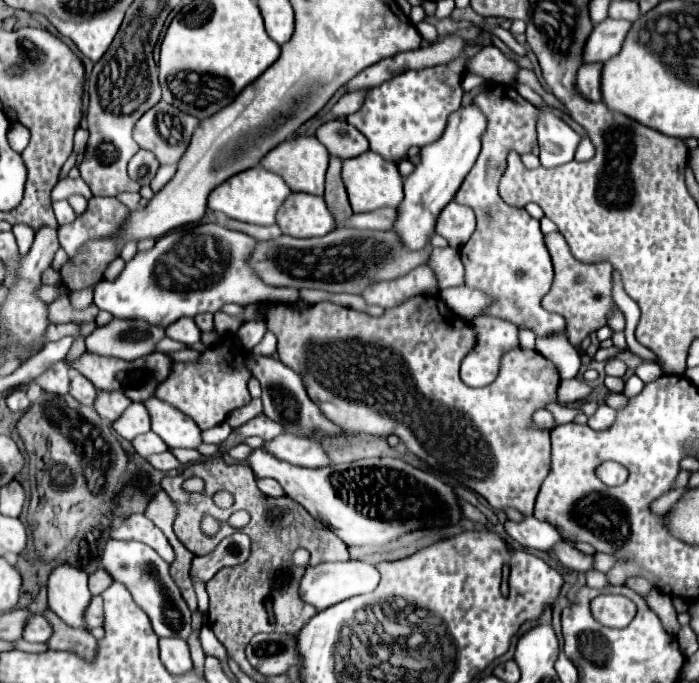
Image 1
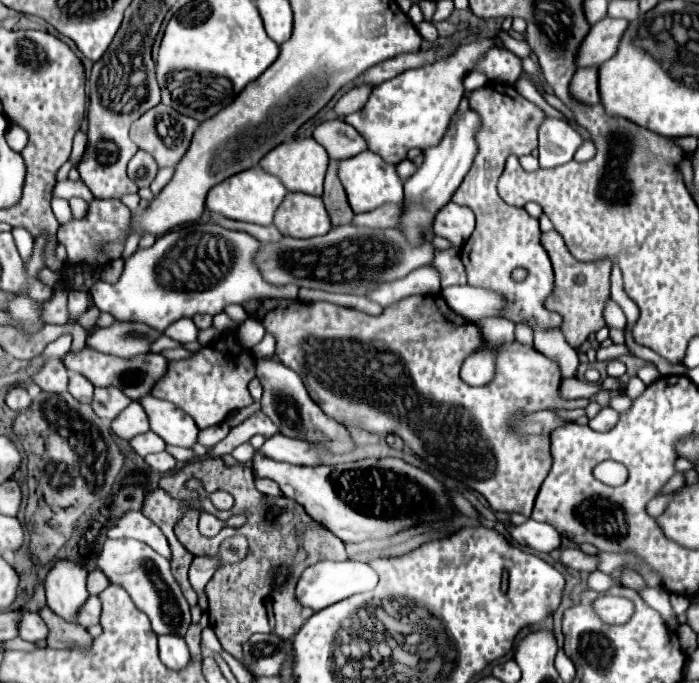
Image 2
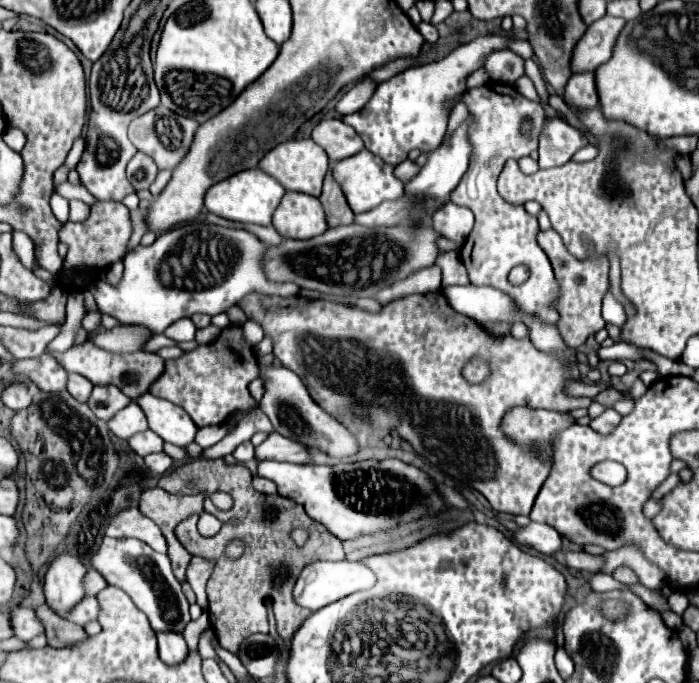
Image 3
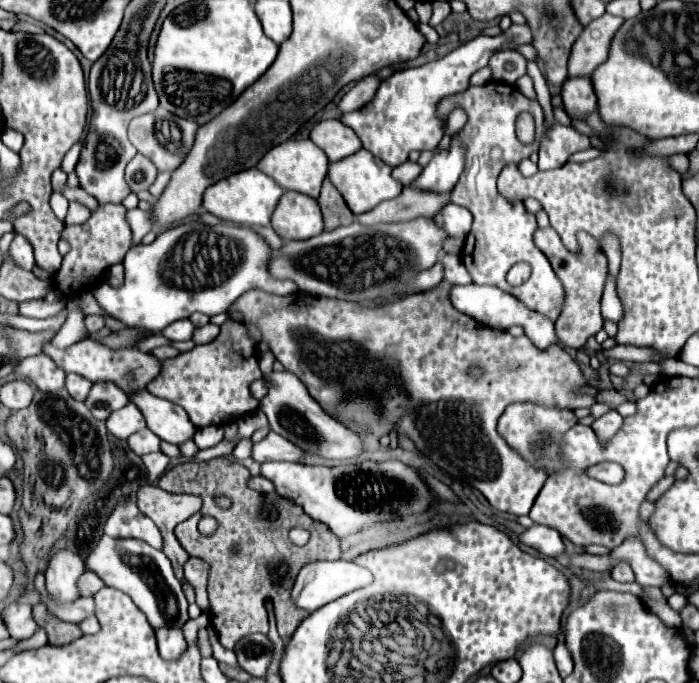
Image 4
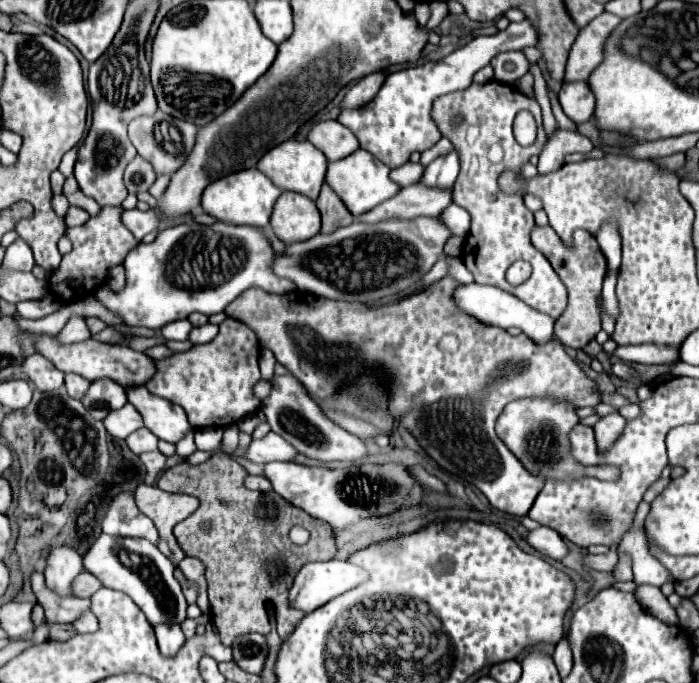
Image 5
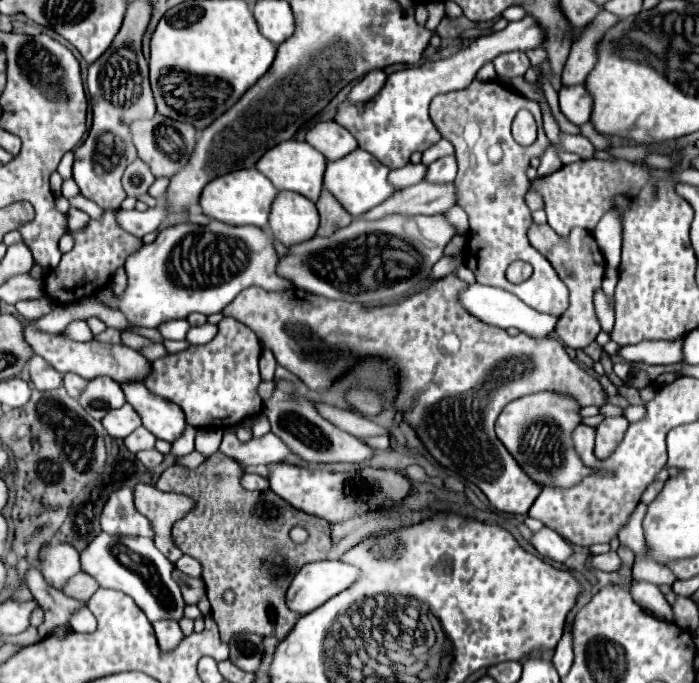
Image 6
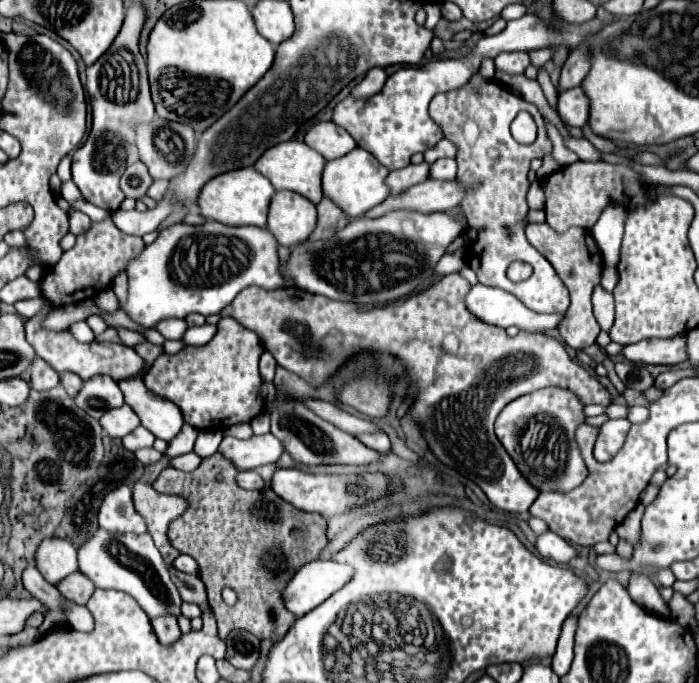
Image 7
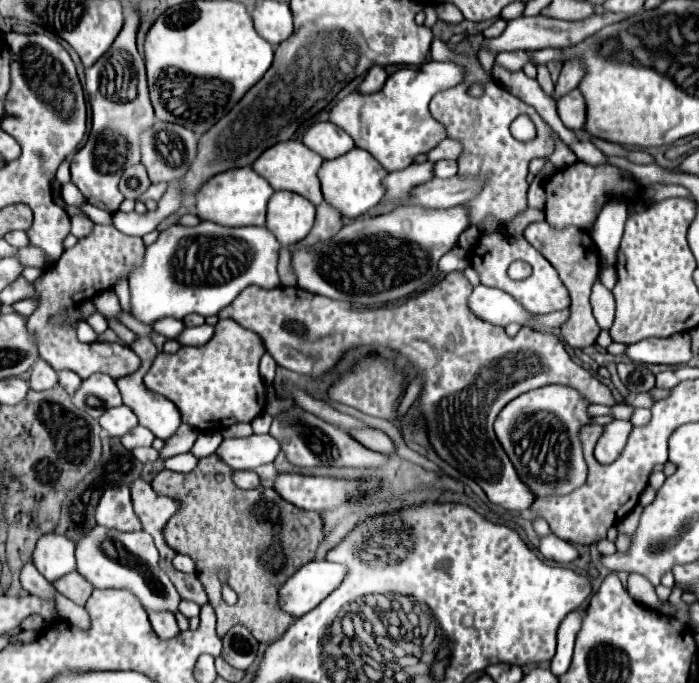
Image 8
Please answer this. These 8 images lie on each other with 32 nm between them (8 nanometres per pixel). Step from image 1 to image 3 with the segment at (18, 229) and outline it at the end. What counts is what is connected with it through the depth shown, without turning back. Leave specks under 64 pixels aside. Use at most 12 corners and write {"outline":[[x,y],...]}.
{"outline":[[14,230],[14,250],[26,268],[34,260],[34,244],[26,232]]}

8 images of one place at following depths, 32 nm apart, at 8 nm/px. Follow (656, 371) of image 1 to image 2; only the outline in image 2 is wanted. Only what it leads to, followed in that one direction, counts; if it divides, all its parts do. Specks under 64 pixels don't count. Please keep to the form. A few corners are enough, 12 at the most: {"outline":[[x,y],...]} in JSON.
{"outline":[[646,364],[638,370],[638,378],[650,384],[660,378],[654,364]]}

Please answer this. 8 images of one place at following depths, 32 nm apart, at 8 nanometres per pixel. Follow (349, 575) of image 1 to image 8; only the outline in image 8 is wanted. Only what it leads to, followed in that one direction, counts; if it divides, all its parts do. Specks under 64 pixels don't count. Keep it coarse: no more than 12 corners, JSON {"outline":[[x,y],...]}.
{"outline":[[308,562],[280,588],[300,618],[334,592],[342,564]]}

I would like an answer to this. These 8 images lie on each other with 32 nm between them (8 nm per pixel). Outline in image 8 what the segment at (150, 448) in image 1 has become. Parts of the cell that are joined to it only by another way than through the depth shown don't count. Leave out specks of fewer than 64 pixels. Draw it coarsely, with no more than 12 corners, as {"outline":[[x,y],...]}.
{"outline":[[144,426],[132,428],[122,444],[126,450],[152,446],[154,434]]}

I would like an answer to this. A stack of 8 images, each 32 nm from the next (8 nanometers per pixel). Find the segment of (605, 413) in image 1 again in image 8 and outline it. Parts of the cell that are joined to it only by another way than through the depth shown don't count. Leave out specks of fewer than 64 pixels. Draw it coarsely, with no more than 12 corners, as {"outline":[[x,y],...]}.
{"outline":[[628,420],[606,424],[594,450],[602,464],[616,460],[628,440]]}

